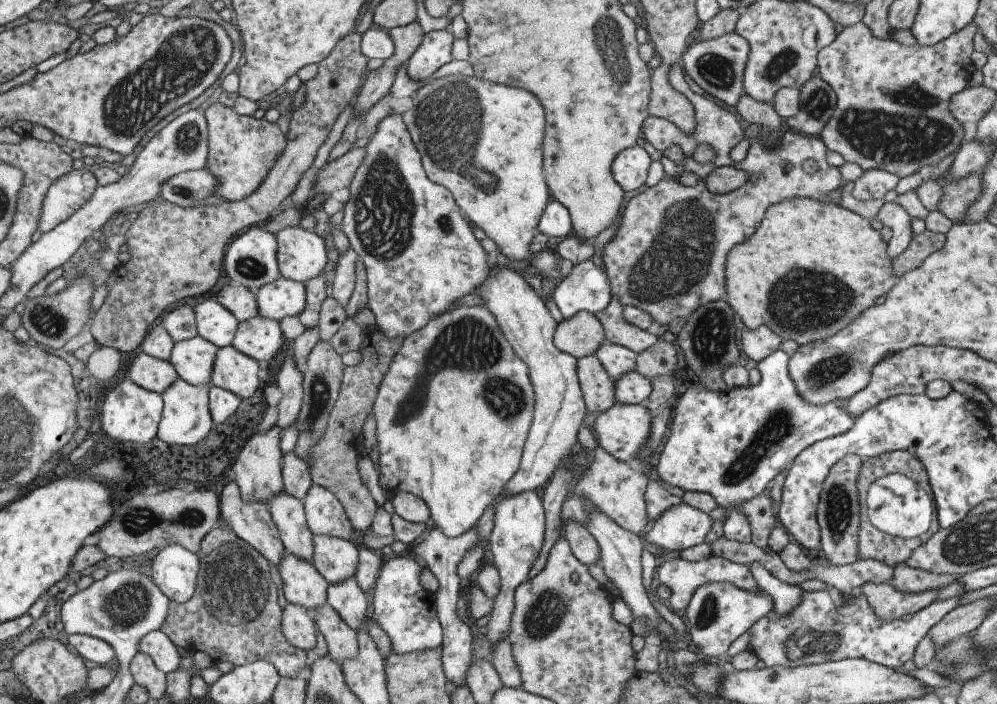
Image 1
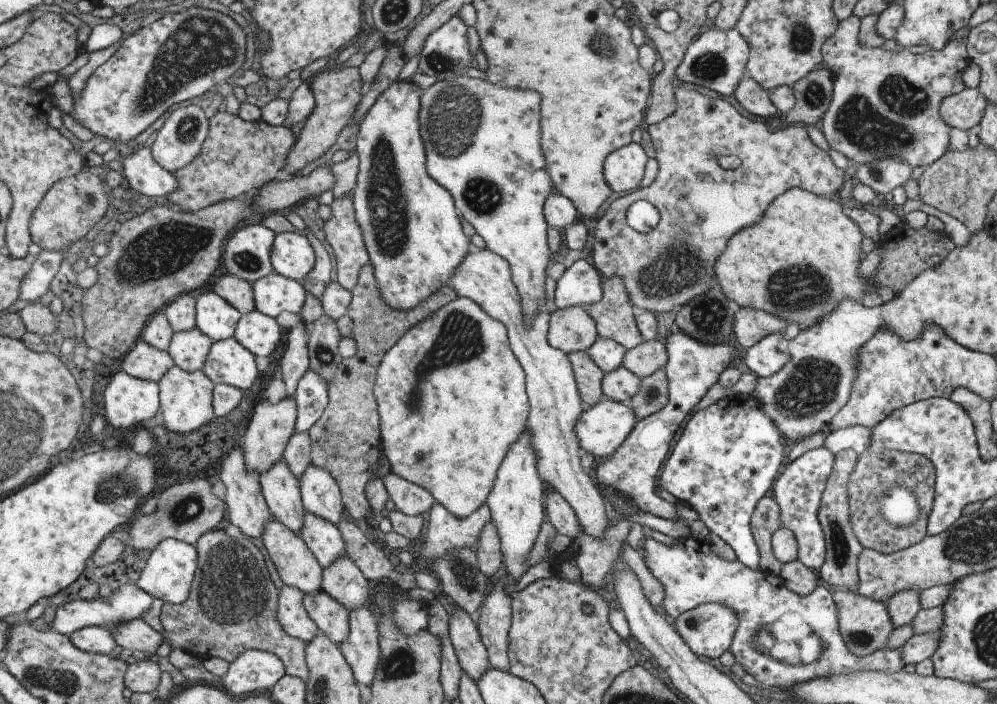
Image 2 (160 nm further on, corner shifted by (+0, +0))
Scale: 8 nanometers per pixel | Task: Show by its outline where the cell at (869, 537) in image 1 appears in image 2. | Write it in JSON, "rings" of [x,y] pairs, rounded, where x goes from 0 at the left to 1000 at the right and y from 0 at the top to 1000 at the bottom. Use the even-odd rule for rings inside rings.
{"rings":[[[870,636],[861,645],[851,679],[849,699],[854,722],[851,743],[866,780],[874,780],[886,787],[897,786],[916,771],[922,771],[928,761],[929,733],[932,730],[934,707],[936,707],[936,665],[928,648],[911,641],[878,642],[876,638]],[[889,689],[909,692],[918,707],[924,710],[924,727],[922,727],[920,741],[898,750],[898,747],[892,747],[884,740],[883,724],[878,722],[878,717],[880,707],[885,705],[885,692]]]}

